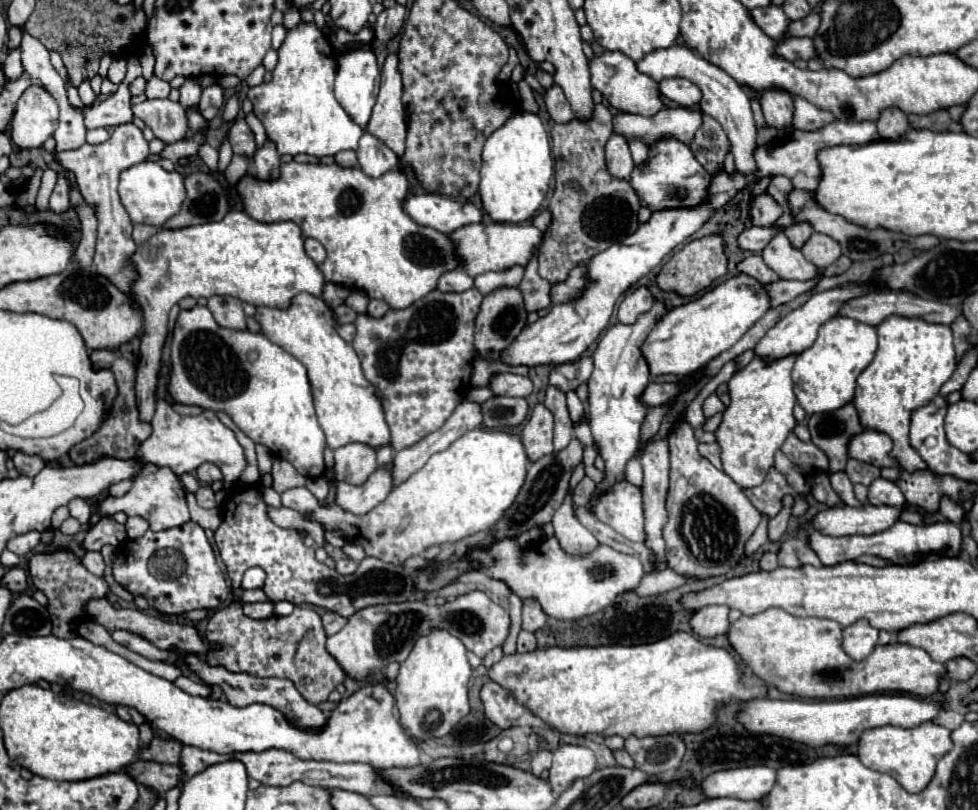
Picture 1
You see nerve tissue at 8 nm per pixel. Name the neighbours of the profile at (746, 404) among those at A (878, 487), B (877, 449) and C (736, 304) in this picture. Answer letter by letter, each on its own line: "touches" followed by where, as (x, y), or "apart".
A: apart
B: apart
C: apart

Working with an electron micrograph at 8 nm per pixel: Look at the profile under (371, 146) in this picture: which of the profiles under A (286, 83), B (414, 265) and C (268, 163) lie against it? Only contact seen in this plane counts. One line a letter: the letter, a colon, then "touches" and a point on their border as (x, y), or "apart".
A: touches (359, 140)
B: touches (375, 176)
C: apart

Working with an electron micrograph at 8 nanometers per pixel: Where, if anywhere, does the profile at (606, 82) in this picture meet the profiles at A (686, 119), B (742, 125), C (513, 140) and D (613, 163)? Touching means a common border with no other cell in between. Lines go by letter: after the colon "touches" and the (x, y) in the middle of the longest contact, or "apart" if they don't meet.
A: touches (643, 114)
B: touches (644, 73)
C: apart
D: apart

